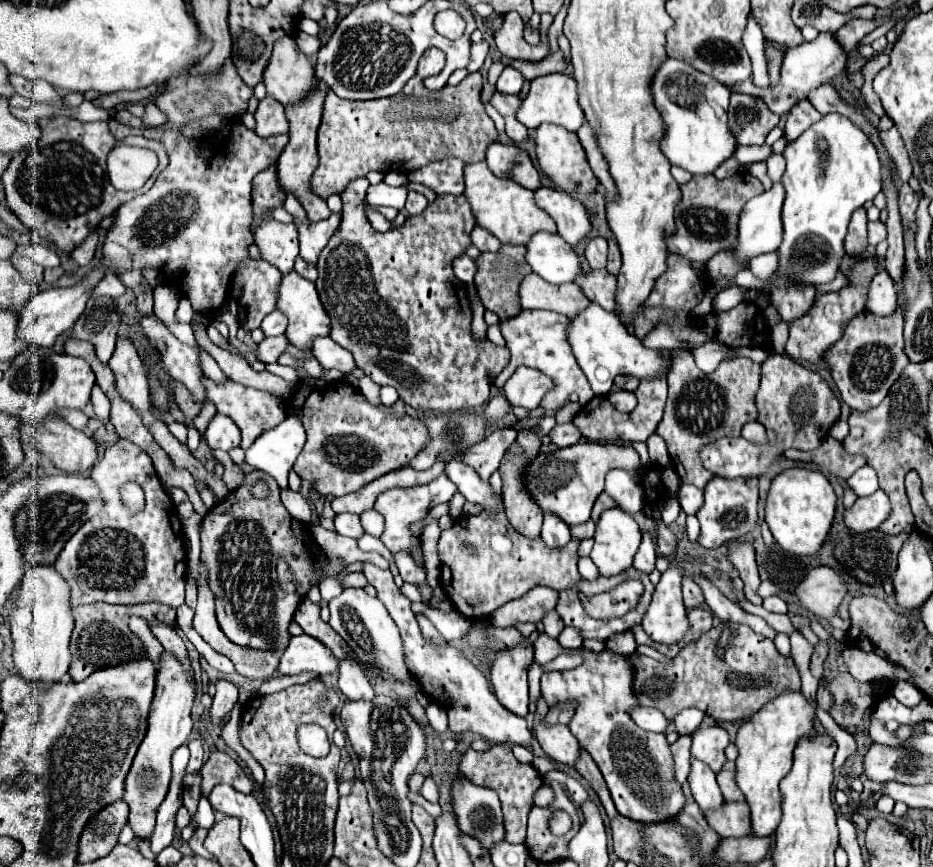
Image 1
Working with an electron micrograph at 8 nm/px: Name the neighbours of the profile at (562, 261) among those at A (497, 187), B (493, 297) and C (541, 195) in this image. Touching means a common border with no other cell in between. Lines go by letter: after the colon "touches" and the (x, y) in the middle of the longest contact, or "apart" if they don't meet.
A: touches (539, 231)
B: touches (525, 260)
C: touches (564, 240)

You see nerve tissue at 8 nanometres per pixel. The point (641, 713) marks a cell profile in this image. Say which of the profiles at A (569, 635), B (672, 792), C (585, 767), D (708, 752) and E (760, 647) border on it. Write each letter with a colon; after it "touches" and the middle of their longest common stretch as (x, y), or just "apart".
A: apart
B: touches (640, 726)
C: apart
D: apart
E: touches (655, 708)

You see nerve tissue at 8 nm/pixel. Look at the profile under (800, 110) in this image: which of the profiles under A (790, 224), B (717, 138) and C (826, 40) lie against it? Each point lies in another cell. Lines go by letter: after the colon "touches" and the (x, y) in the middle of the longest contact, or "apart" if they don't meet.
A: touches (805, 130)
B: apart
C: touches (795, 103)

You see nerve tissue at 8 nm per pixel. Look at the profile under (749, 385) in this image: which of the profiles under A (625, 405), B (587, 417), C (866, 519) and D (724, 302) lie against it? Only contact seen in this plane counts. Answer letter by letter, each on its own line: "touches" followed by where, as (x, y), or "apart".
A: apart
B: touches (665, 401)
C: apart
D: apart

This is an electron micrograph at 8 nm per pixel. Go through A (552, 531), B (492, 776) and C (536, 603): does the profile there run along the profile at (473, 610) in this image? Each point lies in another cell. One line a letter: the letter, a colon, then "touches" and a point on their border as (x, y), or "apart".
A: touches (553, 547)
B: apart
C: touches (522, 596)

